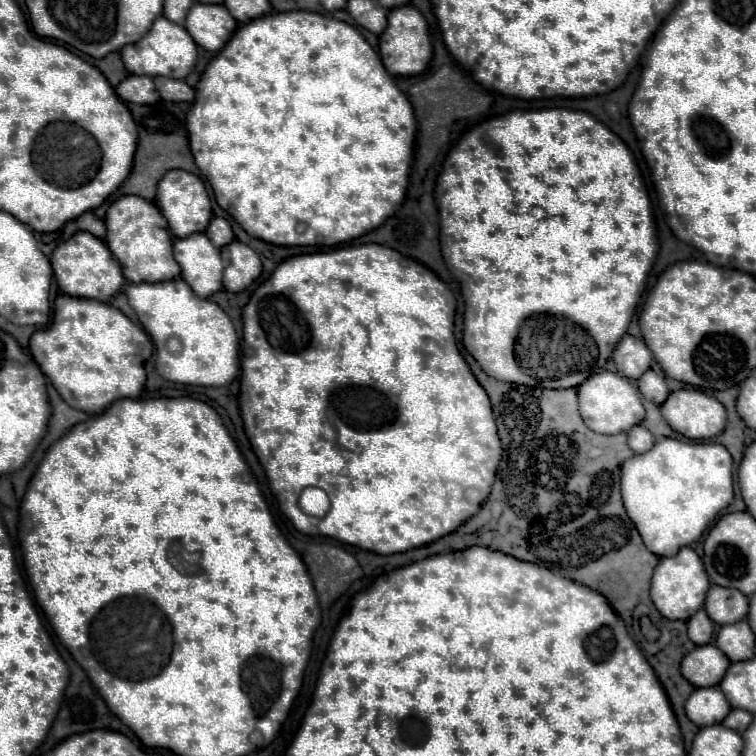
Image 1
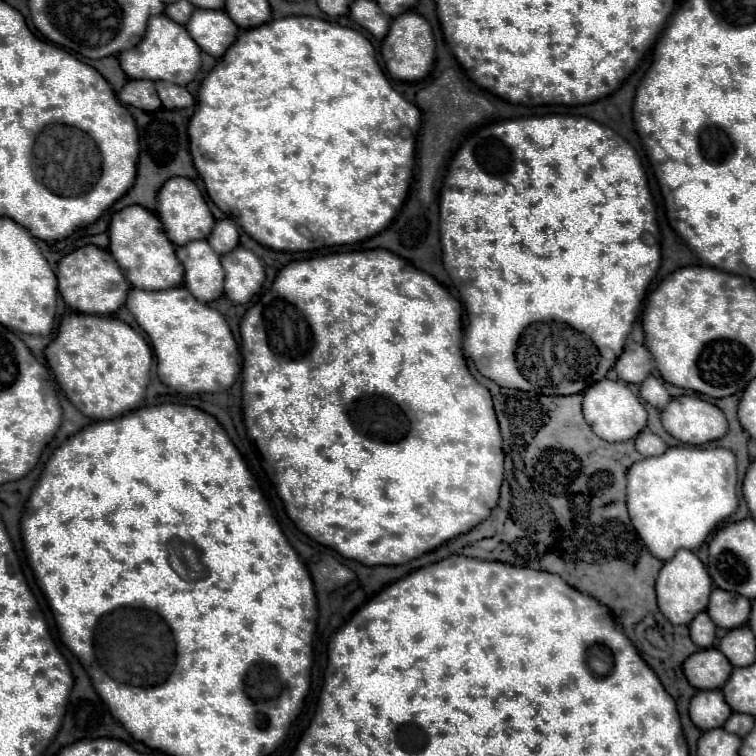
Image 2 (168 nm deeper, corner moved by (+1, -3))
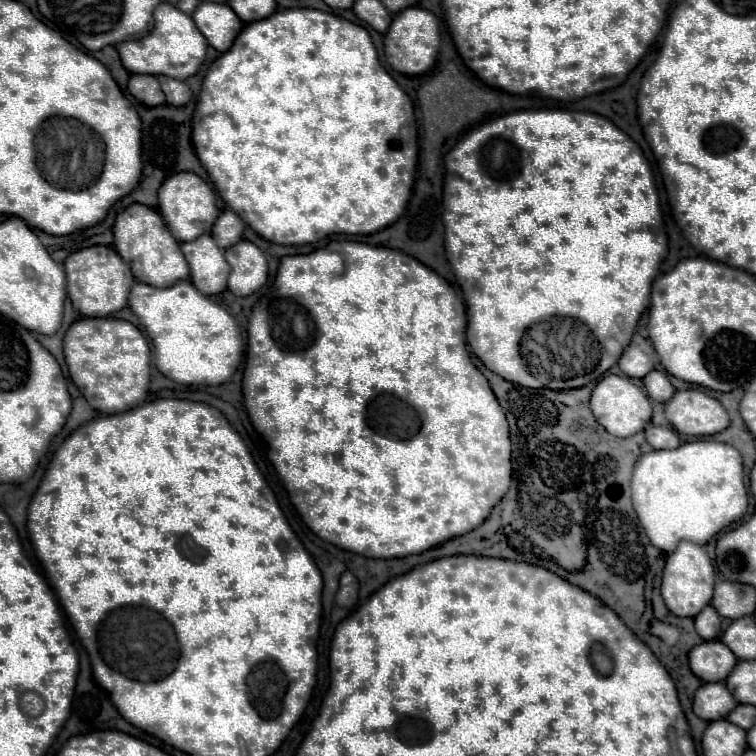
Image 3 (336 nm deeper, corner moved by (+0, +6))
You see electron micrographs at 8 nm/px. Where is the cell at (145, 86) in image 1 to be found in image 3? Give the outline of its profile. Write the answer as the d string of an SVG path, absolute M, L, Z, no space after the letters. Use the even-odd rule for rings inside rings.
M133 74L129 80L127 90L131 92L131 96L135 96L139 102L147 104L147 106L161 106L165 104L165 94L157 82L155 76L149 74Z

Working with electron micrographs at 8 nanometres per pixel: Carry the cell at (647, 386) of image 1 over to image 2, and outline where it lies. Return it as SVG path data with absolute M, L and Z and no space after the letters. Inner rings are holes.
M650 375L642 385L640 385L640 395L642 395L642 399L646 401L646 403L650 403L652 407L656 407L656 409L664 409L666 405L668 405L668 401L670 401L670 393L666 391L666 387L664 387L664 383L658 379L658 377L654 377L654 375Z

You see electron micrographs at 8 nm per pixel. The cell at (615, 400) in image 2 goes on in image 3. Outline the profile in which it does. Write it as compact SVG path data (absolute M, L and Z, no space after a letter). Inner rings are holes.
M605 374L605 378L595 386L591 394L591 410L597 416L597 422L613 436L633 436L645 428L645 424L651 420L651 404L645 392L635 386L627 376L615 376Z

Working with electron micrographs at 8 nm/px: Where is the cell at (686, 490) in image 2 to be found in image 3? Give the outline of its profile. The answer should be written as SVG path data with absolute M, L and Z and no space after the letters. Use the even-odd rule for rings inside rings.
M695 440L675 450L643 454L635 464L631 490L633 508L651 544L667 554L671 554L681 540L699 546L707 544L747 512L741 454L733 446L713 440Z

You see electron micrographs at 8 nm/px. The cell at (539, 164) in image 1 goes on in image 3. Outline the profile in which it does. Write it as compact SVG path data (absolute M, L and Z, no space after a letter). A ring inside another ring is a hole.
M561 108L555 109L536 109L521 110L494 118L488 122L482 123L470 130L453 148L453 154L449 152L449 158L445 156L445 170L449 168L449 174L445 178L445 188L443 188L443 224L445 224L445 250L447 250L447 260L453 266L453 272L457 276L457 282L463 290L465 302L467 302L467 316L469 316L469 324L467 324L467 344L471 348L471 352L491 370L497 372L501 378L513 382L513 384L521 384L525 388L549 388L549 390L569 390L569 388L581 388L589 382L597 382L613 364L617 364L621 352L629 346L631 336L635 332L637 320L643 314L643 310L649 306L649 296L651 296L651 284L653 278L659 270L659 264L663 262L665 254L667 254L667 234L665 234L665 226L663 226L663 218L661 210L659 210L659 198L657 198L657 190L653 184L653 176L649 170L649 164L641 152L641 148L623 132L619 130L613 122L609 122L607 118L593 114L593 112L572 111ZM513 128L513 130L511 130ZM449 160L449 166L447 166ZM515 160L517 160L517 168L515 168ZM467 172L467 176L465 176ZM513 186L513 188L511 188ZM527 340L535 342L537 346L527 346Z

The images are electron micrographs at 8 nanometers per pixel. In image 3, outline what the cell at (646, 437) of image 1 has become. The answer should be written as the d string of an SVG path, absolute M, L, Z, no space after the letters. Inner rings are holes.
M649 424L645 428L645 436L647 436L647 442L655 450L659 450L659 448L677 448L681 444L681 438L677 436L677 432L669 430L669 428L663 428L663 426Z

